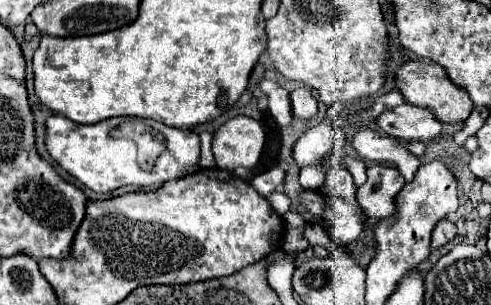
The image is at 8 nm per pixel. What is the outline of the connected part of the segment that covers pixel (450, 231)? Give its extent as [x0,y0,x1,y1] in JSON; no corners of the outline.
[432,219,456,249]

